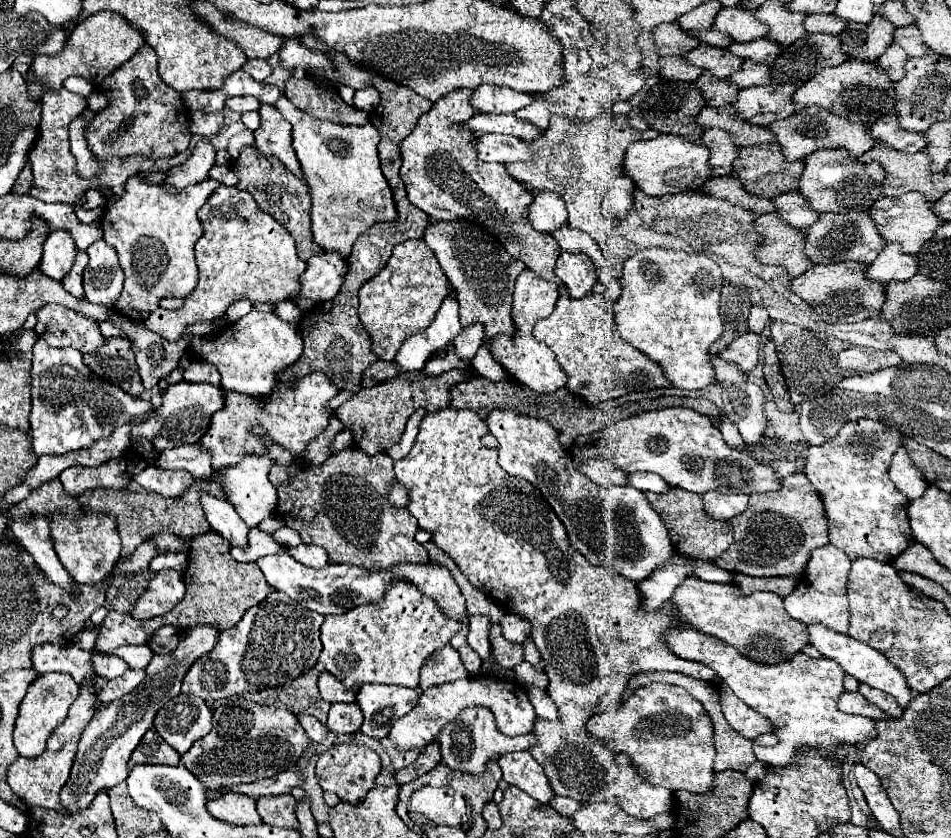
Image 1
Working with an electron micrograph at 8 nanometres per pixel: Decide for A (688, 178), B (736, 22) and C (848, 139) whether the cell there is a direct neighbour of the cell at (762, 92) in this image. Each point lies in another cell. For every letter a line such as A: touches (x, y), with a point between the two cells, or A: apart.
A: apart
B: apart
C: touches (782, 118)

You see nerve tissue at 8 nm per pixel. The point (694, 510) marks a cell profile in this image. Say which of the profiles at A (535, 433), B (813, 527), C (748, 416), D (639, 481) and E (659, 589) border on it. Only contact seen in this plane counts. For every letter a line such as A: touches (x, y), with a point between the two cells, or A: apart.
A: touches (660, 519)
B: touches (730, 543)
C: apart
D: touches (657, 492)
E: touches (692, 556)

